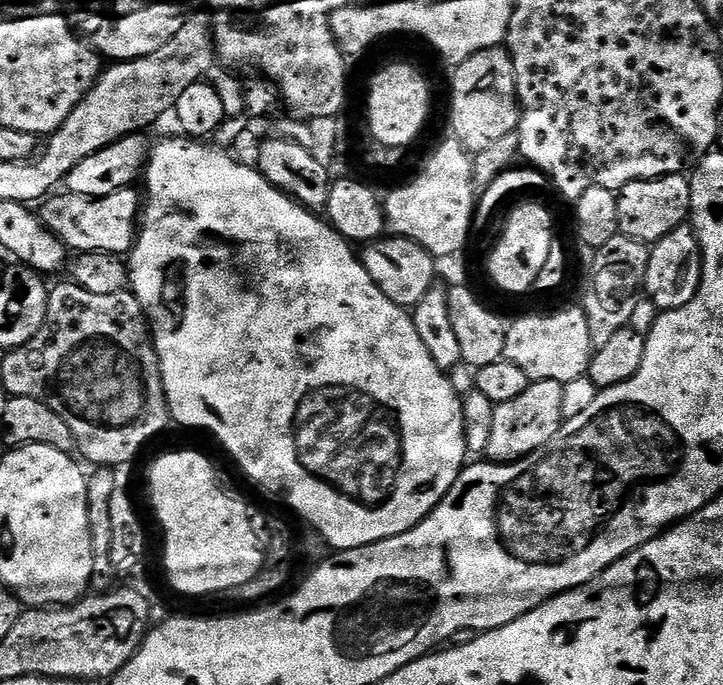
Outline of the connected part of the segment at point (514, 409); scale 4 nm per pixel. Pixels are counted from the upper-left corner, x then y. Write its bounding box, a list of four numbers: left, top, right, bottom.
[486,380,563,464]

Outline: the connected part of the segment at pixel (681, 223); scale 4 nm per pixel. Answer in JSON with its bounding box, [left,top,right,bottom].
[616,174,692,246]

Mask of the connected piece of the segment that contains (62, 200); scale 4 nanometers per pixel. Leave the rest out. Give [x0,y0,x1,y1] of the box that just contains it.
[38,187,142,258]

